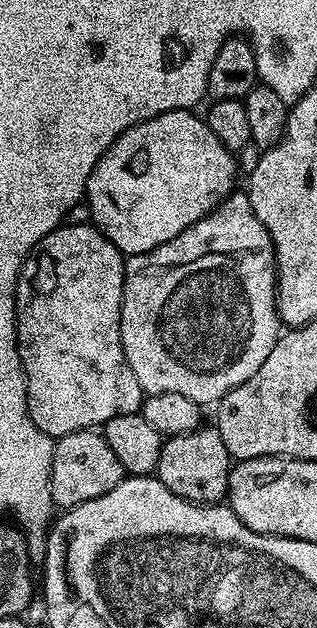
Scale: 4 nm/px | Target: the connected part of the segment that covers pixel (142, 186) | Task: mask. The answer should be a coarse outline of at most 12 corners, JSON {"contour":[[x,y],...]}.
{"contour":[[191,109],[130,128],[88,180],[121,253],[163,250],[237,188]]}

